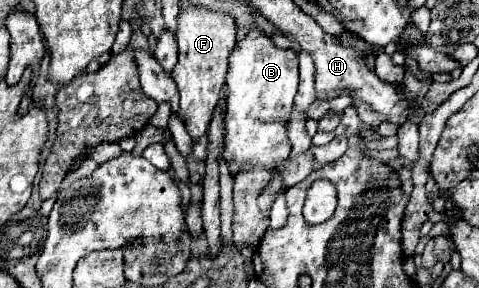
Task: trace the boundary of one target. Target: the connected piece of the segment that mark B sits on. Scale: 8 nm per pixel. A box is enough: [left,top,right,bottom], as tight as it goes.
[225,28,299,168]

